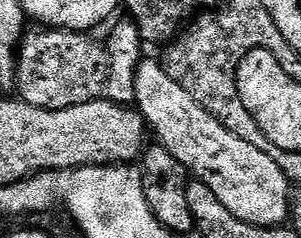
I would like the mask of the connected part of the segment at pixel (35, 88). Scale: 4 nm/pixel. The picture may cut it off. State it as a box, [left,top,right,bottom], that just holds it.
[16,29,109,111]

